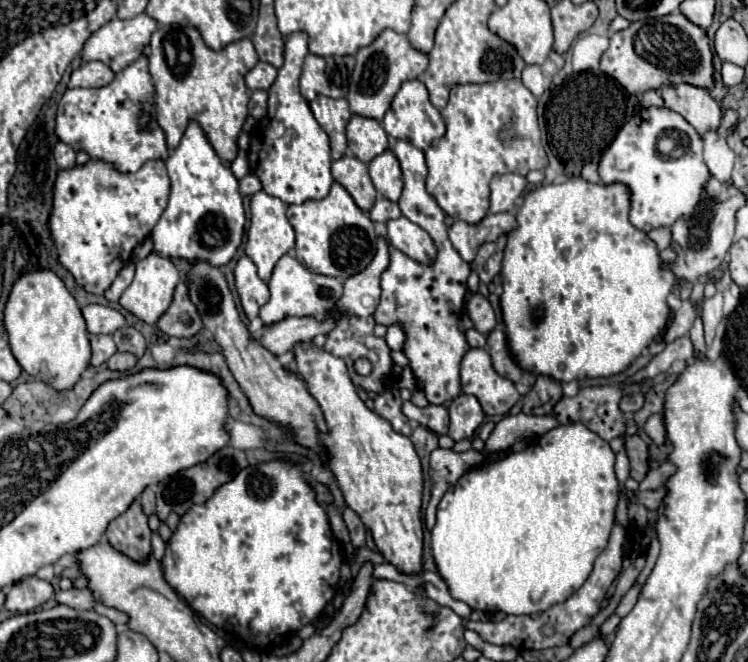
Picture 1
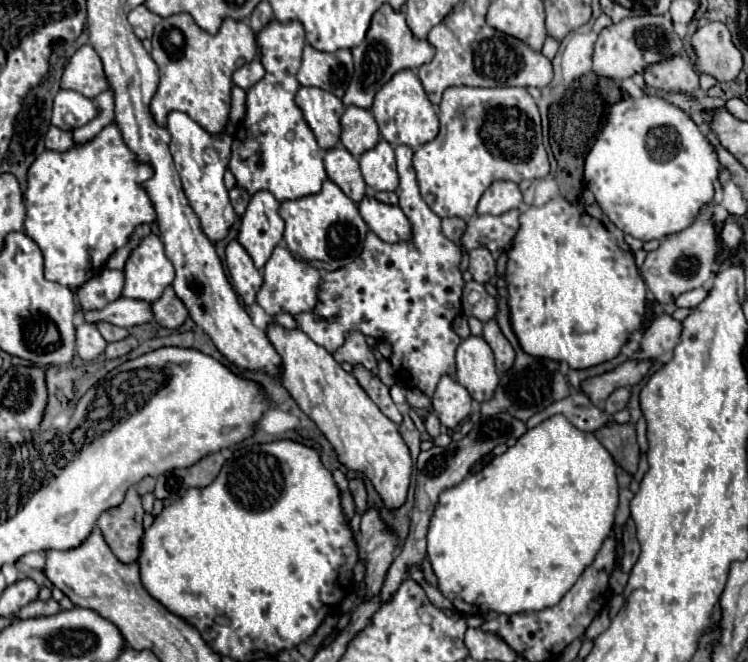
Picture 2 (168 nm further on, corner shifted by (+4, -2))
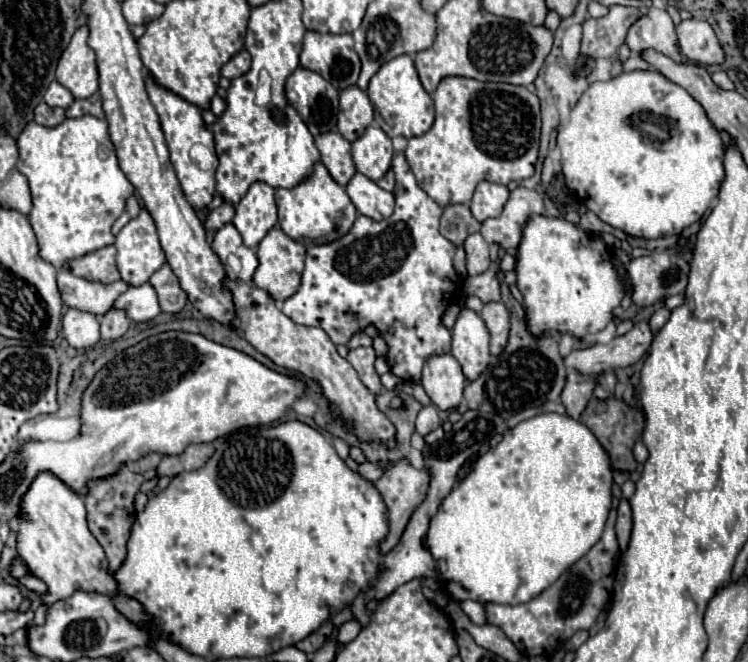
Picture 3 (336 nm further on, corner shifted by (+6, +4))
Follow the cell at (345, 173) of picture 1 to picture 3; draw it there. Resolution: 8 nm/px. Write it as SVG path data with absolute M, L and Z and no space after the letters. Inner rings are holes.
M324 133L316 137L316 147L322 155L322 163L334 177L334 181L342 187L356 175L356 167L352 161L352 145L340 133Z

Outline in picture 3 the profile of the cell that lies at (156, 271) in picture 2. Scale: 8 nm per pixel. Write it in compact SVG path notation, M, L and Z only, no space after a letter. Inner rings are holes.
M146 209L140 211L118 235L116 235L116 265L122 279L128 285L144 285L150 275L164 263L166 255L160 247L154 219Z

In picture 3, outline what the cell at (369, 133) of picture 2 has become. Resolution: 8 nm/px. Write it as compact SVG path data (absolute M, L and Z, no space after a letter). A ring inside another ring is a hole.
M350 87L340 93L340 113L338 113L338 133L346 141L356 141L374 123L374 111L368 95Z

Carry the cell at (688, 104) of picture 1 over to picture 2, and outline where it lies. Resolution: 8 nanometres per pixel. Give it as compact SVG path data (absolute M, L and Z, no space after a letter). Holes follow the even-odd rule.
M672 55L660 63L646 65L642 73L648 87L664 89L664 91L696 91L698 89L698 73L692 63L680 55Z

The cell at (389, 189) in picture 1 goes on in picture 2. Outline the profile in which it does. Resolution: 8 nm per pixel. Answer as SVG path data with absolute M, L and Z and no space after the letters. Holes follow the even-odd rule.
M380 139L376 147L364 151L360 155L360 169L366 185L372 191L396 191L398 187L396 159L394 149L388 141Z

